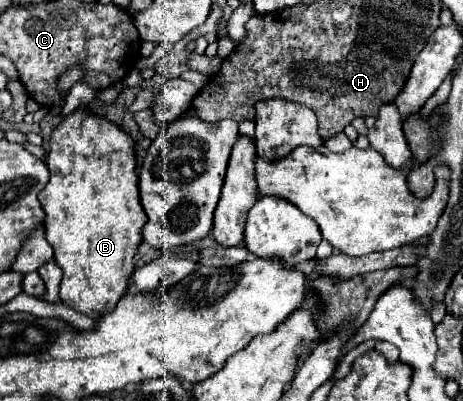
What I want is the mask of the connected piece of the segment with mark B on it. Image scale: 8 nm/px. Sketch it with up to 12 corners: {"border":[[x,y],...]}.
{"border":[[77,108],[39,194],[61,300],[95,316],[147,222],[135,142]]}

